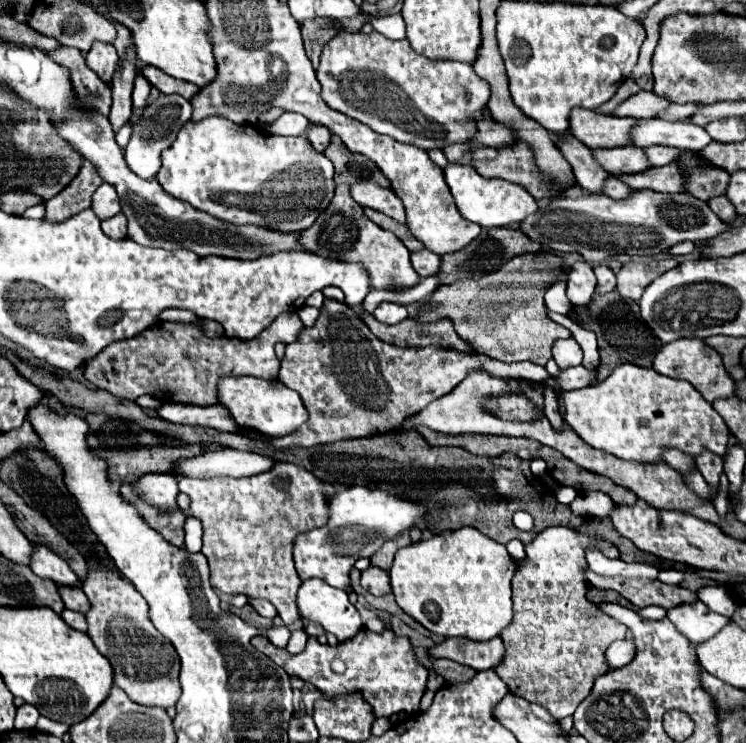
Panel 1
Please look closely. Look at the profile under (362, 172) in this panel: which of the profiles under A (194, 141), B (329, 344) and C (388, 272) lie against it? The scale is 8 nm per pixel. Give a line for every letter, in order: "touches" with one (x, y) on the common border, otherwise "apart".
A: touches (333, 166)
B: apart
C: touches (343, 183)

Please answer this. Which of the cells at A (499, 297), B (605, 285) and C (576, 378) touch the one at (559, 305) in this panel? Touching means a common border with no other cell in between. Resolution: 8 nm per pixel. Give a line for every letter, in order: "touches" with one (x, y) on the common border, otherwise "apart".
A: touches (544, 295)
B: apart
C: apart

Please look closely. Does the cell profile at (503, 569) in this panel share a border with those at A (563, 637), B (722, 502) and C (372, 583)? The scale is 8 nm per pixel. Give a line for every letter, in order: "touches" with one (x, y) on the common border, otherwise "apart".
A: touches (512, 601)
B: apart
C: touches (389, 582)

